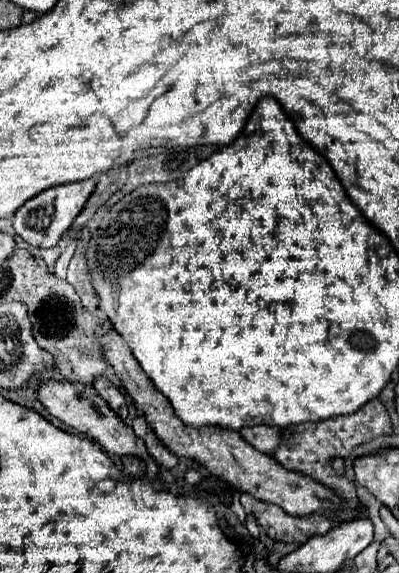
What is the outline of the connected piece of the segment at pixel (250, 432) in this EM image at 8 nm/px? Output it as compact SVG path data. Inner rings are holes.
M273 425L243 427L239 433L241 433L243 439L245 439L247 443L251 443L257 451L263 451L263 453L269 453L269 455L273 455L273 451L277 449L279 439L281 439L281 429L279 429L279 427L273 427Z

